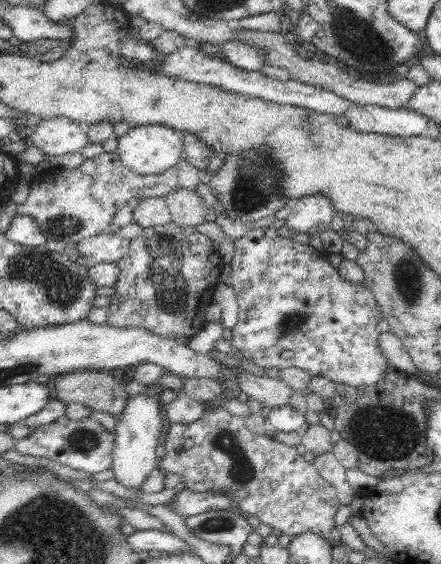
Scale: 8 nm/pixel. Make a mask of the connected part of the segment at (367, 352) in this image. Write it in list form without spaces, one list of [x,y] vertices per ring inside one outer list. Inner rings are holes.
[[[262,227],[250,229],[243,234],[242,237],[236,239],[235,253],[231,260],[232,274],[231,279],[227,280],[227,286],[230,286],[236,294],[239,305],[239,320],[236,327],[232,331],[230,338],[232,348],[238,349],[242,355],[241,359],[252,361],[254,365],[258,365],[263,369],[275,368],[283,370],[284,368],[295,367],[304,370],[311,374],[311,376],[323,376],[332,382],[339,382],[340,384],[347,384],[348,386],[355,386],[361,388],[364,386],[374,386],[376,382],[380,382],[380,378],[384,378],[392,367],[389,361],[383,356],[382,350],[379,349],[380,332],[376,327],[380,321],[385,319],[381,307],[378,305],[374,294],[366,288],[363,284],[352,283],[343,280],[343,277],[338,273],[337,268],[332,266],[328,261],[326,254],[320,252],[310,245],[300,244],[290,238],[281,238],[278,232],[273,227]]]

